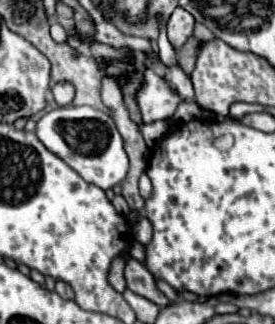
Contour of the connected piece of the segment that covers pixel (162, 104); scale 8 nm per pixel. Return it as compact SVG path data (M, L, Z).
M149 68L145 70L145 84L137 92L137 104L141 110L143 124L153 124L157 120L171 118L181 98L173 92L173 88Z

